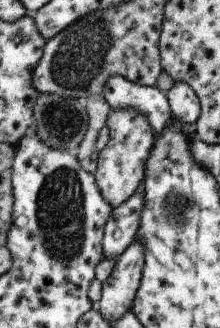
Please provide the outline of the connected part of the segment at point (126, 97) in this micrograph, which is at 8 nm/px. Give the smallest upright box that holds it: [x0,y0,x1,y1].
[102,74,172,137]

